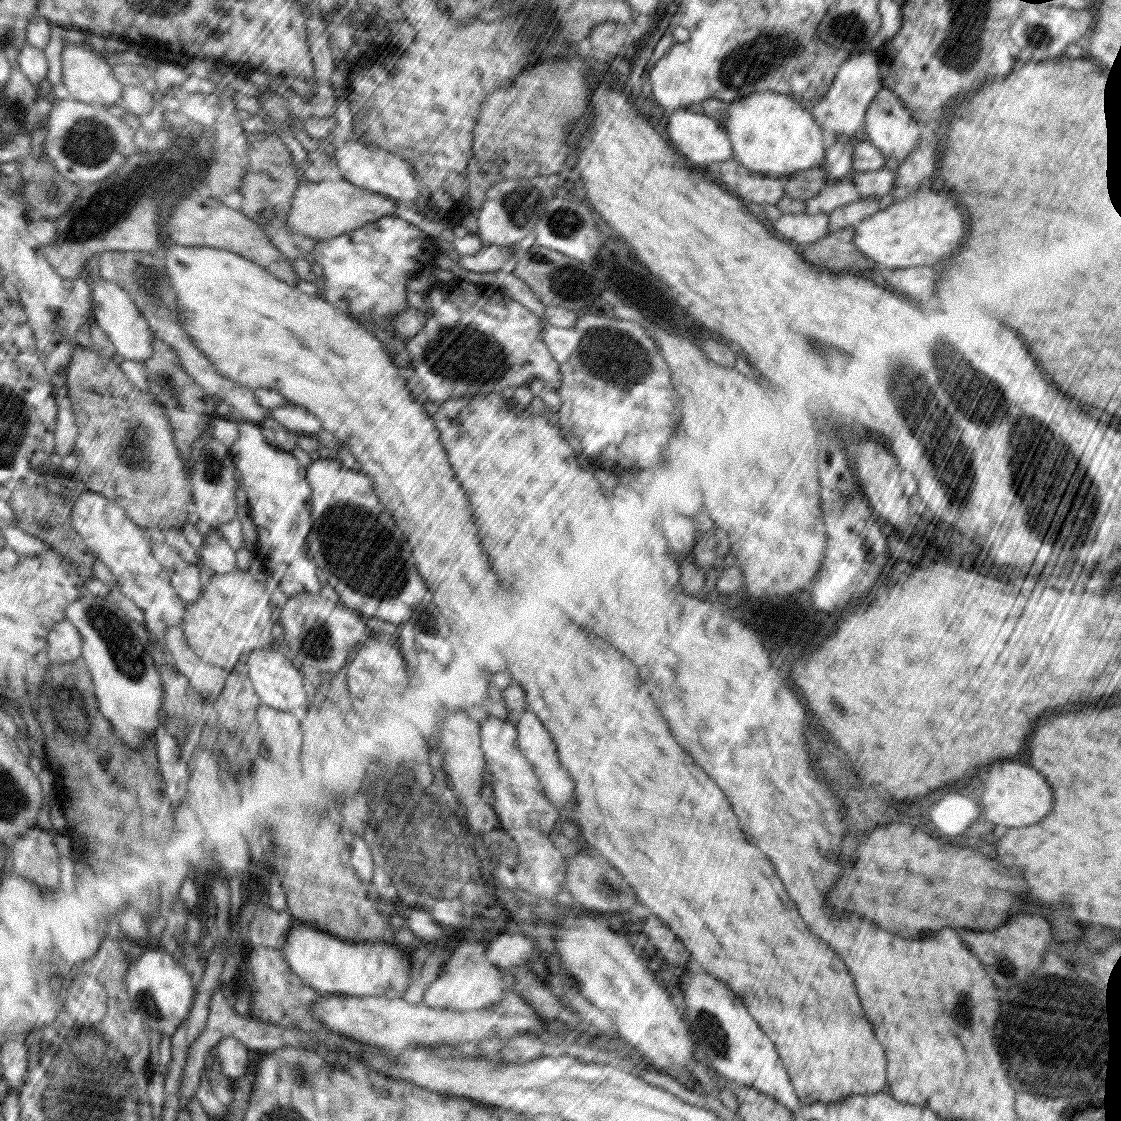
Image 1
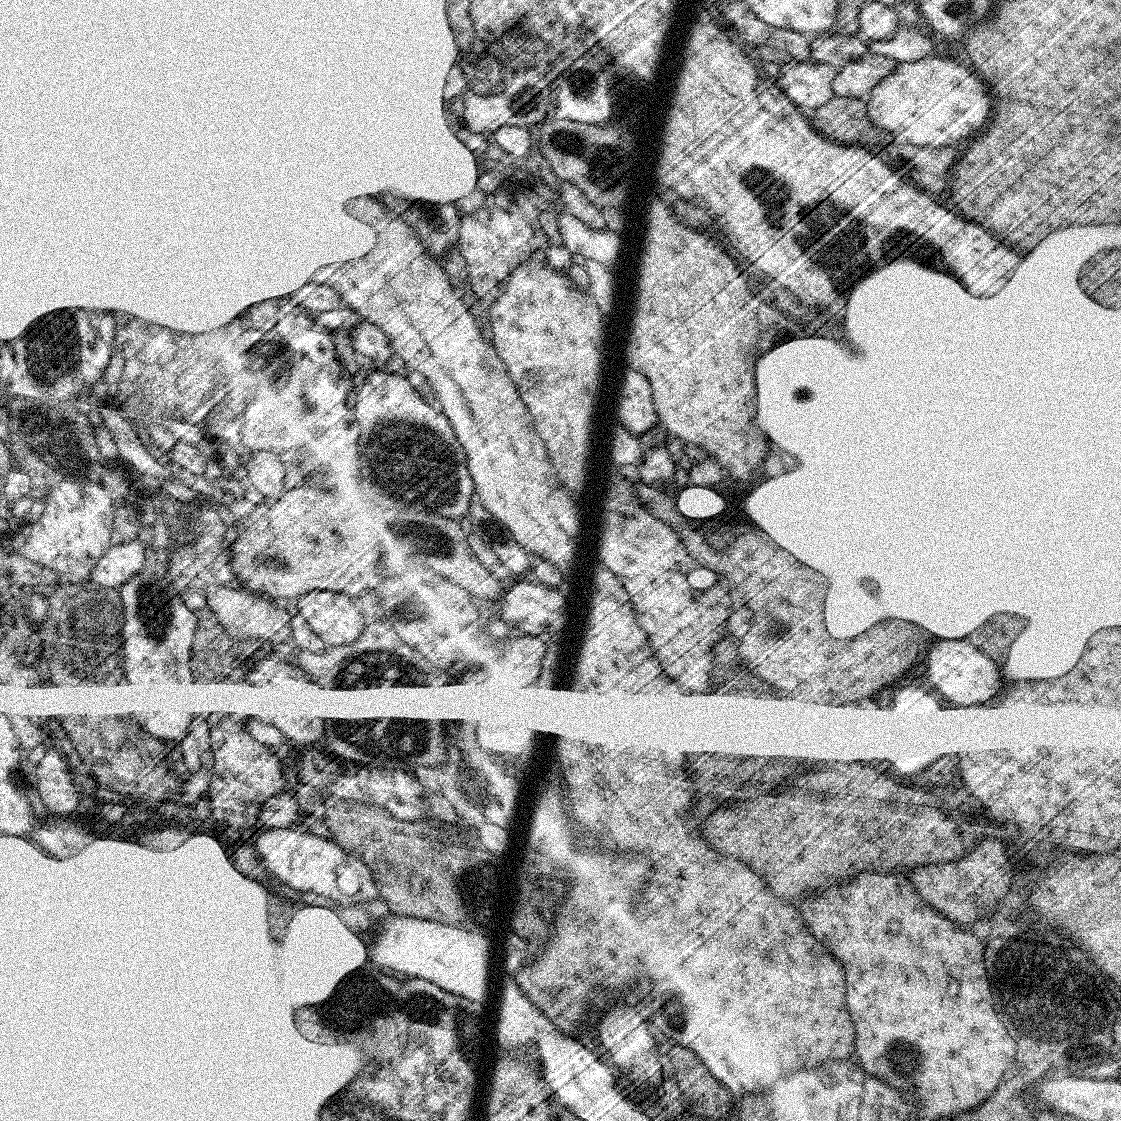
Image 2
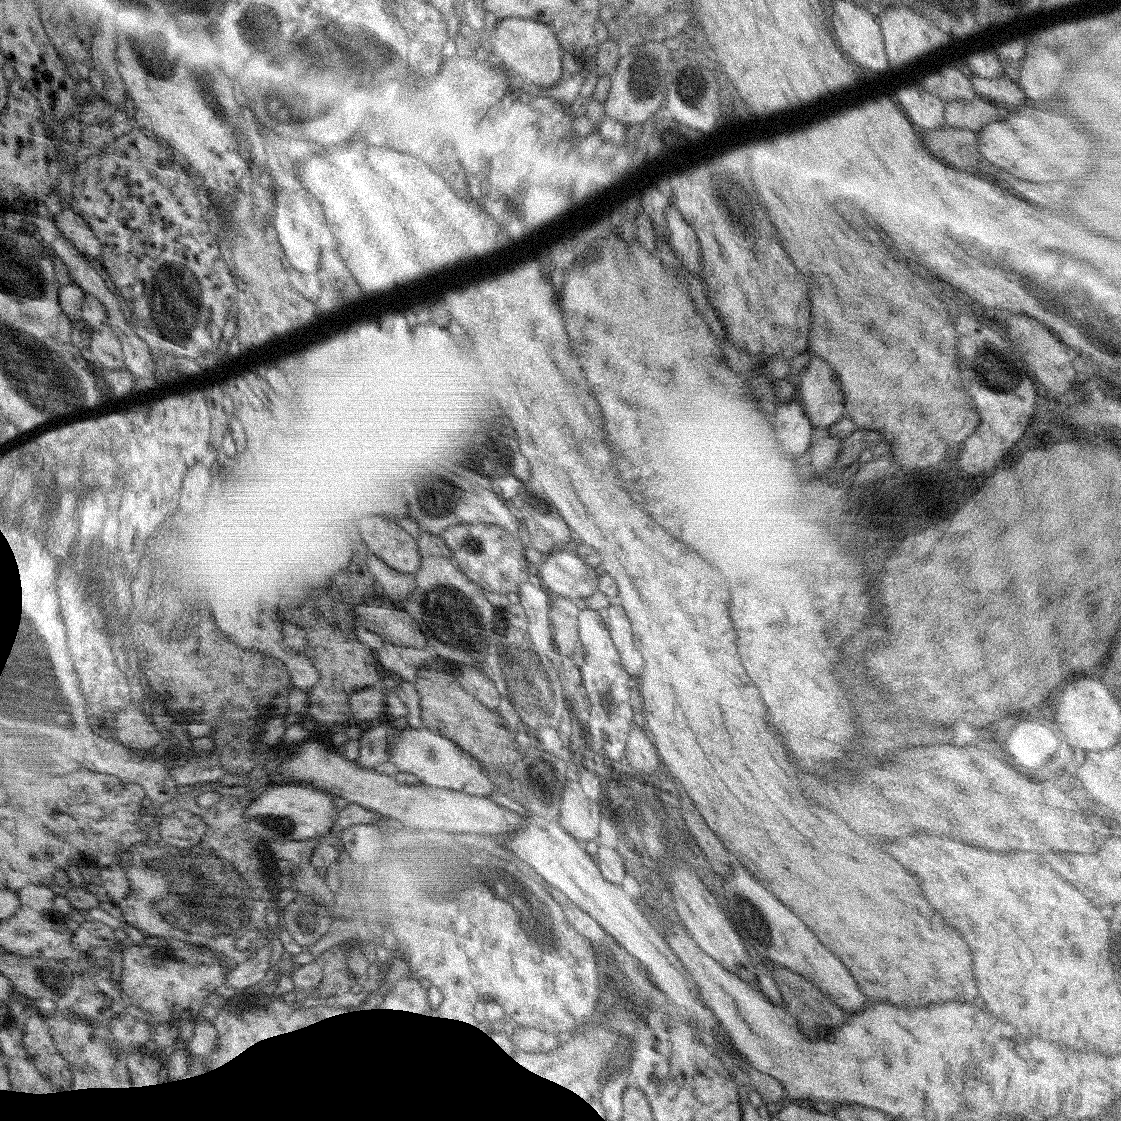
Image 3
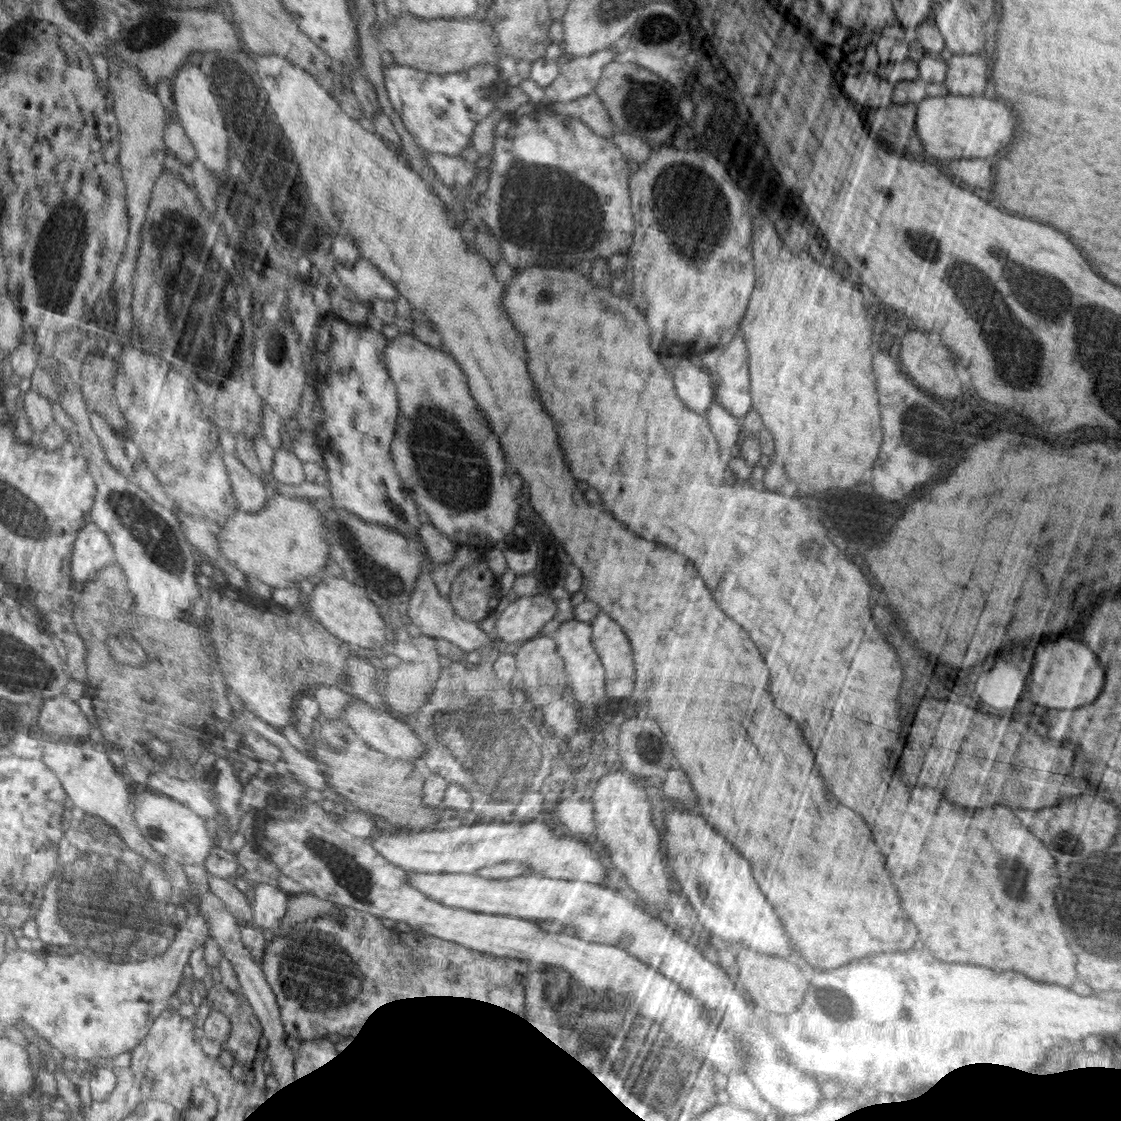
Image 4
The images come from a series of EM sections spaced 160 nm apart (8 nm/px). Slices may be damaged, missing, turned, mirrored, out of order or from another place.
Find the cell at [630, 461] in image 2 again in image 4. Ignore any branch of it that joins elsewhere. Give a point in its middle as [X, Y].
[695, 386]

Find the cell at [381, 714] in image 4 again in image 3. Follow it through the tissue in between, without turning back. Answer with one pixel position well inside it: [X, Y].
[399, 628]

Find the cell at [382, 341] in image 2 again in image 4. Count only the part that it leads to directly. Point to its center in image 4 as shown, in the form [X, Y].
[365, 280]

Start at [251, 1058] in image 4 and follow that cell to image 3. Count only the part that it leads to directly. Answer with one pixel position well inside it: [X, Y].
[339, 979]

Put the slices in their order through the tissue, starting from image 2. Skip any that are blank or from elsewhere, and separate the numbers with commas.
2, 3, 1, 4

